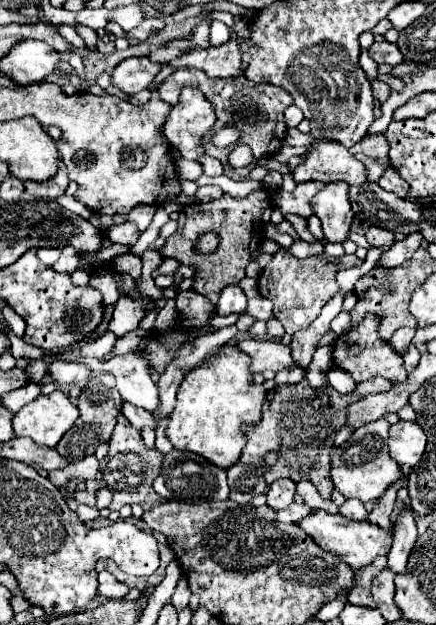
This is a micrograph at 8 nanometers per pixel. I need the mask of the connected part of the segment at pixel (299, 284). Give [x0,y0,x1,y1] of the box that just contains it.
[259,249,363,335]

